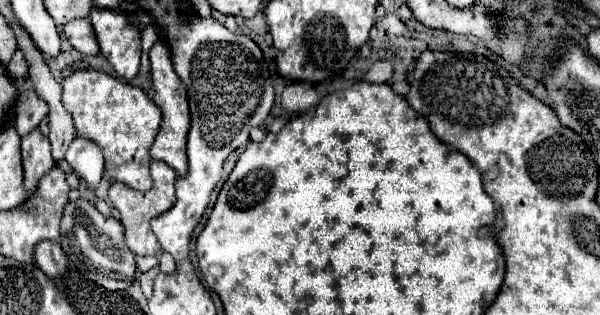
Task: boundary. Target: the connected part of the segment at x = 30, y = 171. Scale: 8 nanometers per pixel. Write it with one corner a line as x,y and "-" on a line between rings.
39,128
21,136
21,152
23,152
23,170
25,170
25,188
31,196
39,178
53,168
51,146
49,140
39,132

